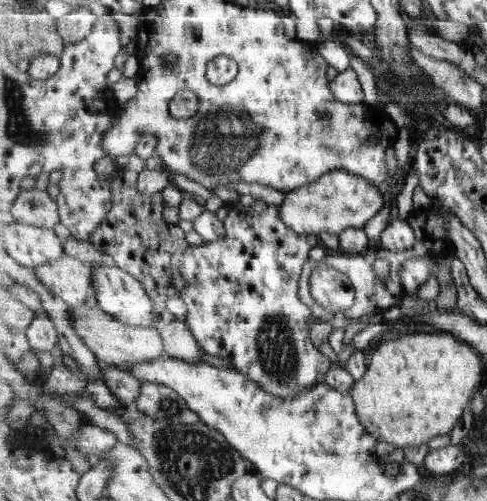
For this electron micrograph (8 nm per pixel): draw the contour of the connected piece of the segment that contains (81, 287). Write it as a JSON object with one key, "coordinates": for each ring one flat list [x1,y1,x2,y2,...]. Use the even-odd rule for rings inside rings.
{"coordinates":[[64,256,38,267,42,284,53,290,70,307,83,303,92,292,92,266,80,259]]}

